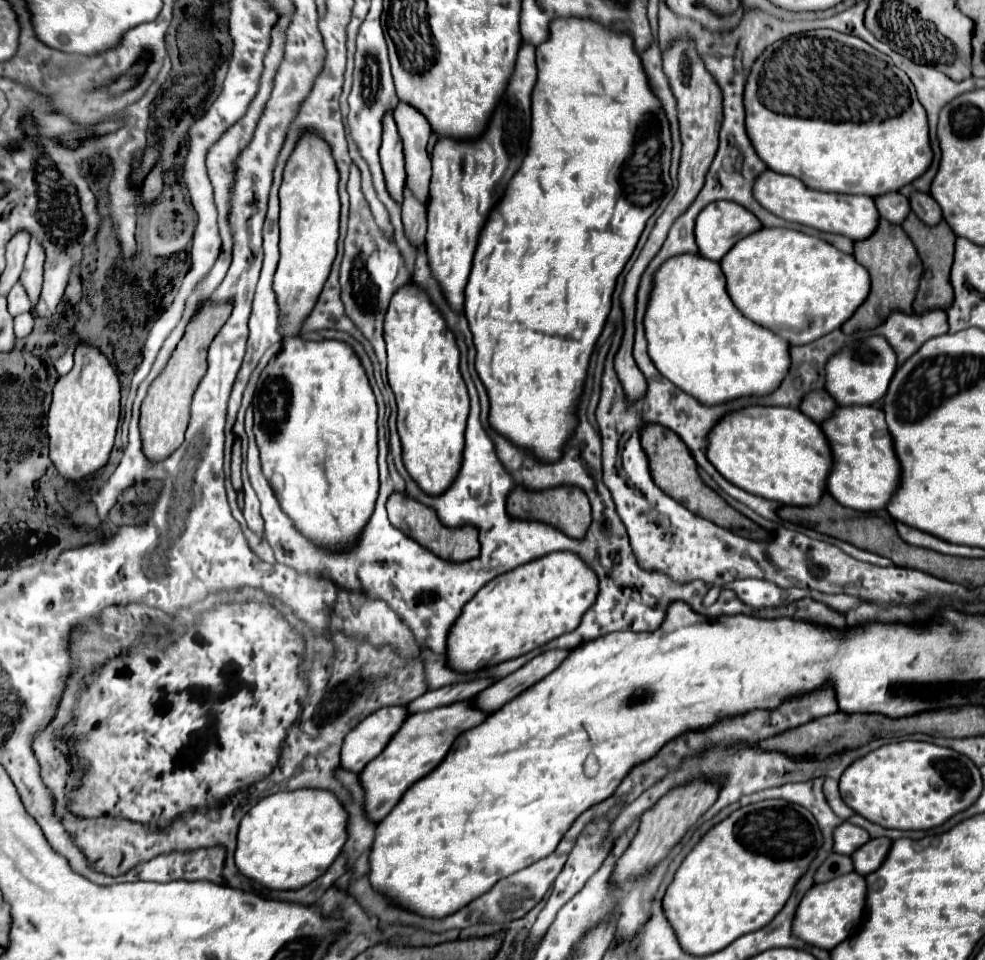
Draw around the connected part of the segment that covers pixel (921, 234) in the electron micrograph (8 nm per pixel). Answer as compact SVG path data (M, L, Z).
M908 213L908 217L902 223L902 229L912 237L912 243L918 249L918 255L924 263L924 273L922 273L922 281L914 299L914 311L922 313L922 311L930 311L930 309L948 309L954 301L954 293L952 293L952 285L950 285L950 267L952 267L952 255L954 255L954 231L948 227L946 221L940 221L938 225L930 227L922 221L918 221L918 217L914 217L914 213Z

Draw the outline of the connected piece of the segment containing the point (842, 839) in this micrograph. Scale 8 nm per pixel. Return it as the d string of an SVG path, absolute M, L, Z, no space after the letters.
M848 821L838 825L834 831L834 851L840 855L852 855L866 841L870 841L868 831L858 825L852 825Z

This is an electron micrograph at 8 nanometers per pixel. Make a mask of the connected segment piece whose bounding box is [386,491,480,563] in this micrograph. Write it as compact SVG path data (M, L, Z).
M392 493L386 501L386 509L388 509L388 517L390 523L398 529L402 529L408 537L416 539L420 545L424 545L426 549L430 549L434 555L446 559L446 561L468 561L472 557L480 555L480 543L478 543L478 529L472 525L464 525L464 527L446 527L440 523L436 511L412 497L408 497L406 493Z

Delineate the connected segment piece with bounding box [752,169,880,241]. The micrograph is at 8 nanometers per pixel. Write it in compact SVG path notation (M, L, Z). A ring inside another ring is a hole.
M770 169L766 173L760 173L758 179L754 181L754 199L768 209L770 213L794 221L800 225L808 225L820 231L828 233L838 233L844 235L852 241L862 241L874 233L878 227L878 209L874 205L872 197L862 197L862 195L844 195L844 193L824 193L824 191L814 191L808 189L800 179L790 177L790 175L780 175Z

